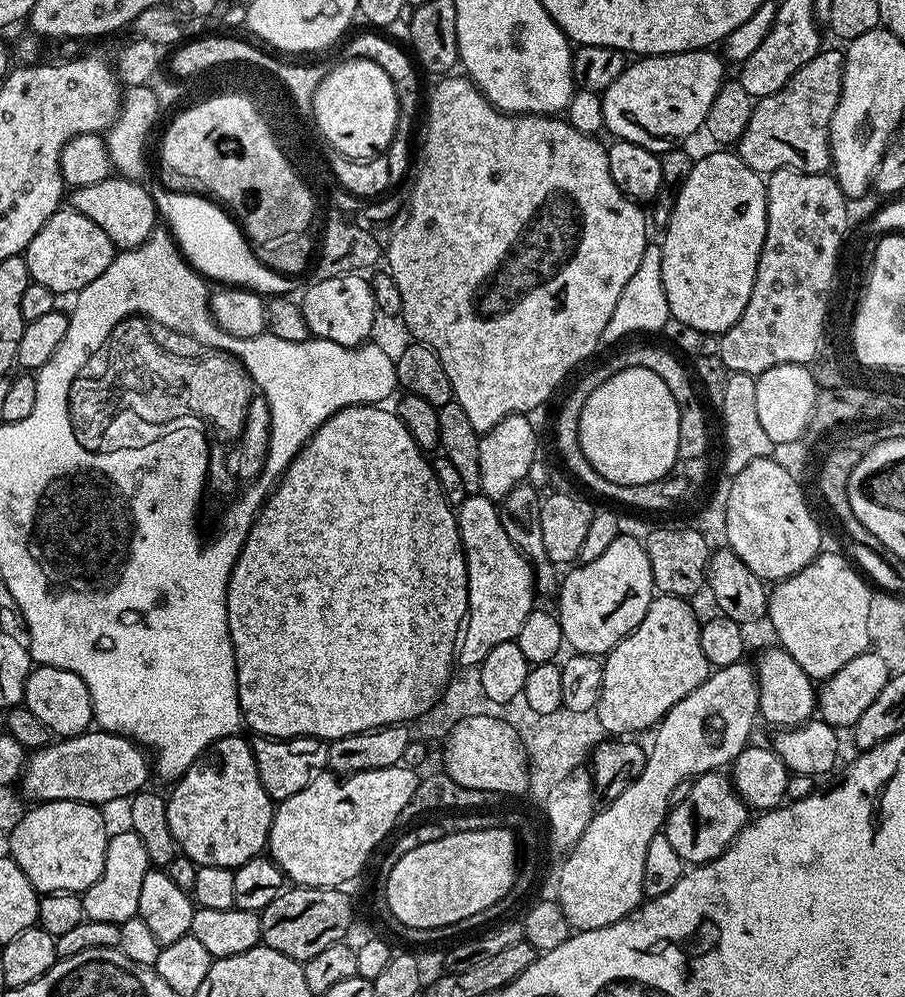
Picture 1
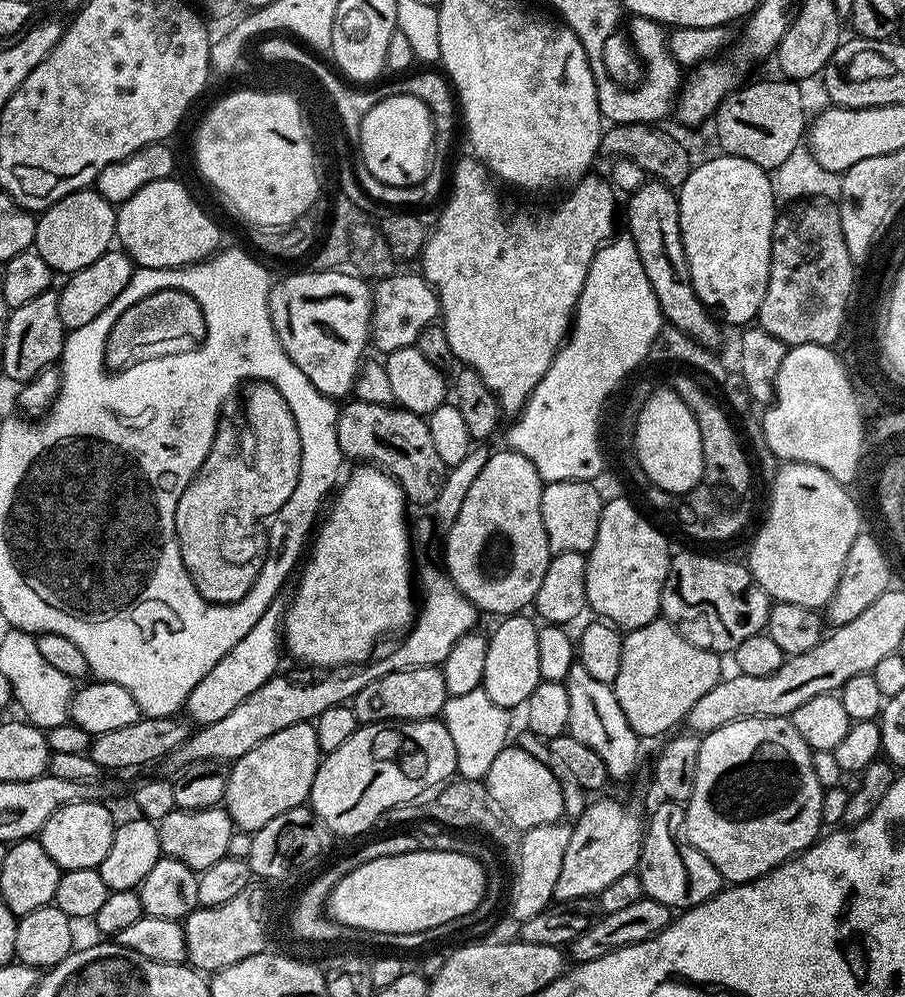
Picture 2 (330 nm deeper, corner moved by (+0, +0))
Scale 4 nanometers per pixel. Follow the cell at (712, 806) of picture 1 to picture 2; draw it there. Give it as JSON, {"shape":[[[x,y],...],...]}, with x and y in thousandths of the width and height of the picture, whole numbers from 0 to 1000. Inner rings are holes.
{"shape":[[[870,718],[807,724],[775,741],[767,796],[756,811],[756,831],[765,848],[789,865],[797,884],[811,888],[836,883],[902,846],[910,826],[913,792],[904,784],[897,756],[897,749]]]}

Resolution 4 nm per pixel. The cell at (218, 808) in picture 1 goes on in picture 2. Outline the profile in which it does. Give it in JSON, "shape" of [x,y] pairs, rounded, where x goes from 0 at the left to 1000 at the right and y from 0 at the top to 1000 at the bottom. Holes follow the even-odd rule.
{"shape":[[[348,725],[316,728],[316,732],[307,732],[307,736],[298,736],[298,740],[285,744],[281,752],[272,752],[272,756],[267,756],[267,760],[260,762],[251,771],[245,809],[264,834],[283,835],[290,828],[294,828],[298,820],[307,820],[307,816],[316,816],[316,812],[325,812],[341,805],[347,788],[347,776],[355,761]]]}

